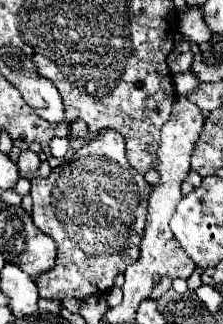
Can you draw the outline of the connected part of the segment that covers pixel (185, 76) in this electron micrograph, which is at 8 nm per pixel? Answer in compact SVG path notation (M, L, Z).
M187 69L183 73L175 73L173 75L173 83L175 83L175 91L179 95L187 95L187 93L195 93L195 89L199 89L201 81L197 79L197 75L193 73L193 69Z

